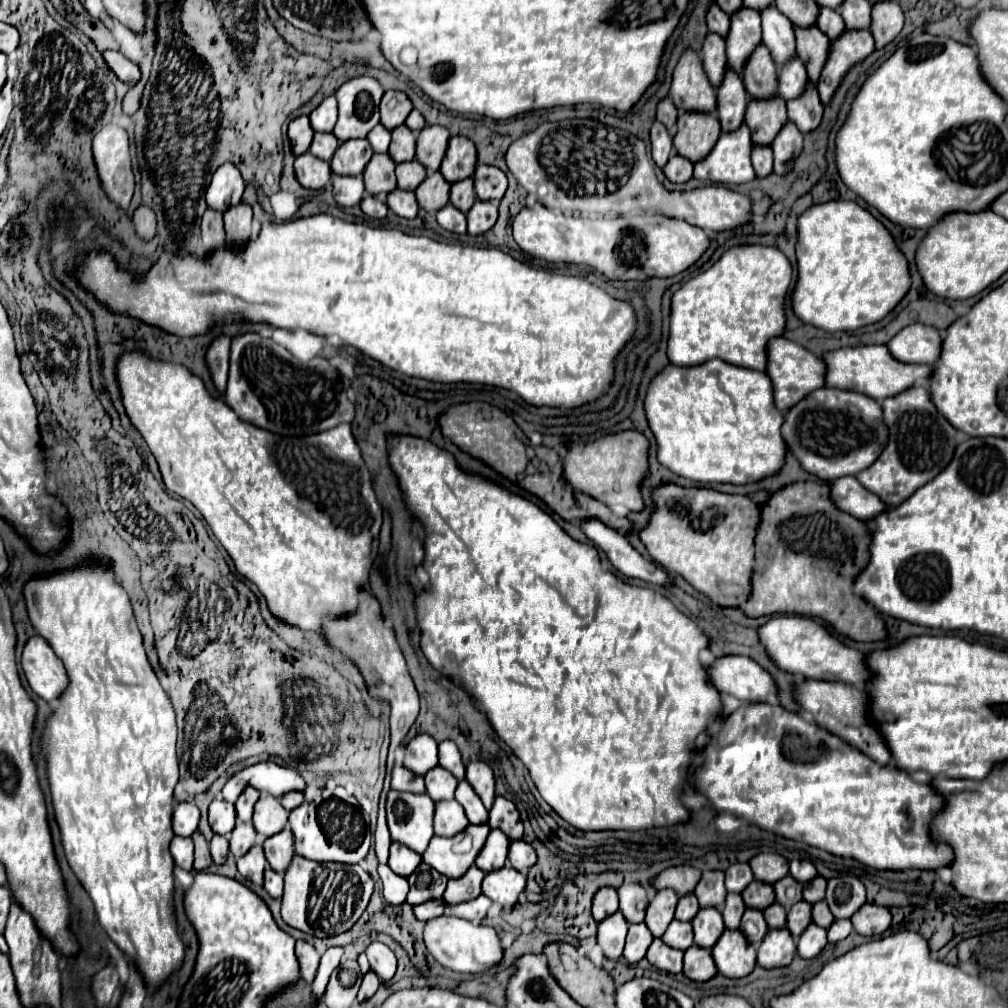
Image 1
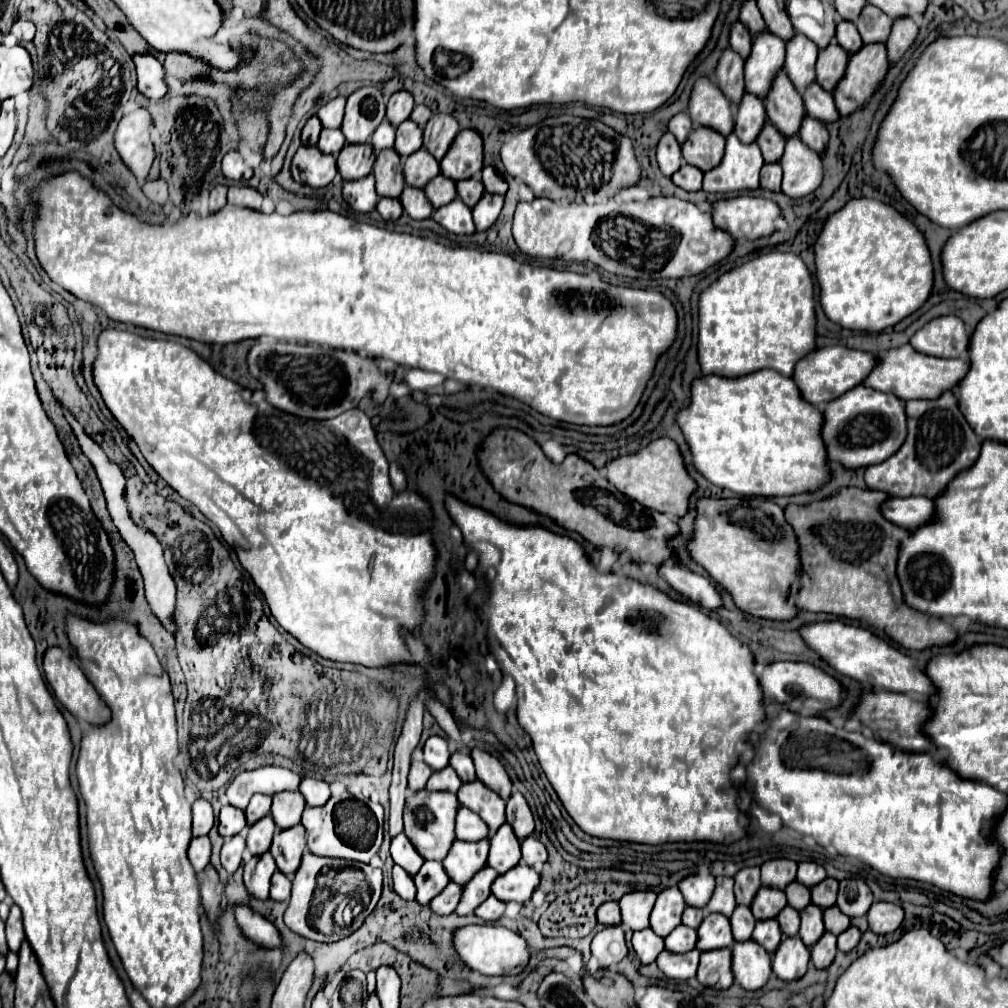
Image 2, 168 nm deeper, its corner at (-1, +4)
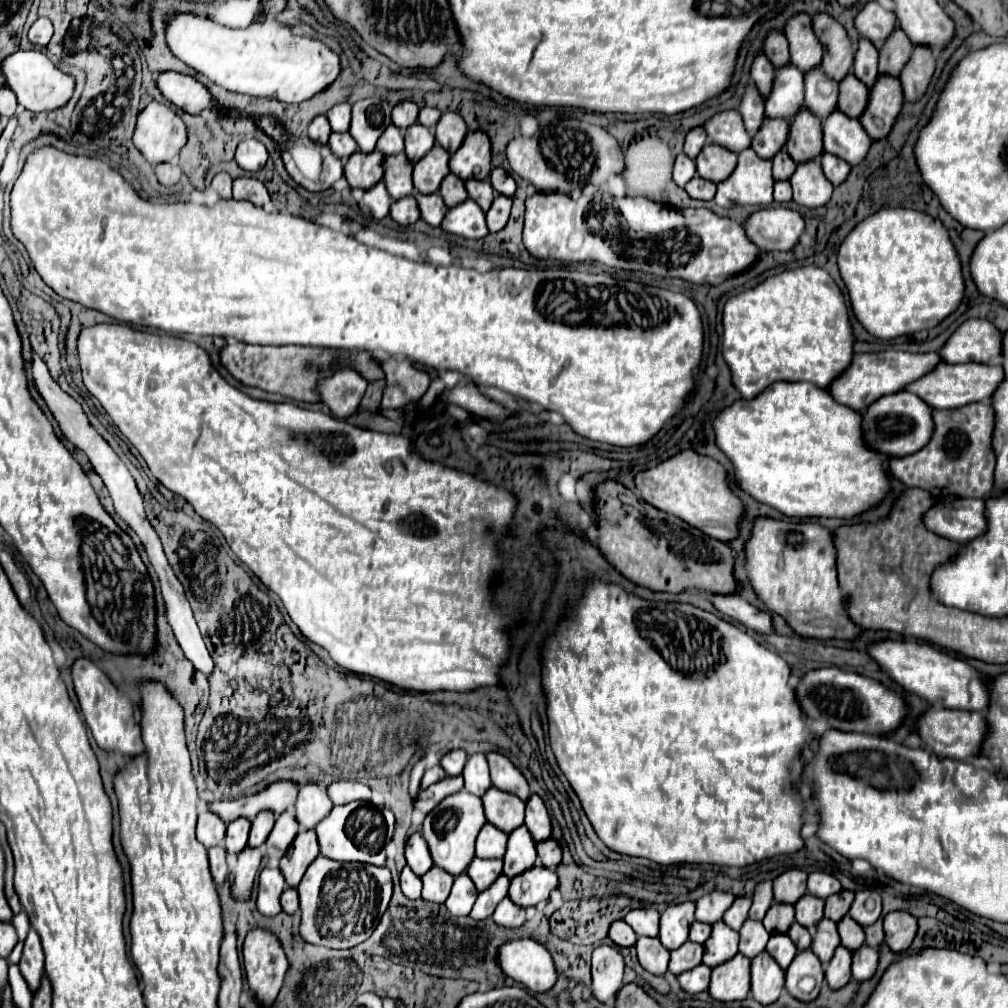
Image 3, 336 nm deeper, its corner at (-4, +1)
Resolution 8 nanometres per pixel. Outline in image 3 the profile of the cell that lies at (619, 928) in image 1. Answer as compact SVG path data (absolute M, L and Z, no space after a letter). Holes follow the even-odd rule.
M602 944L592 952L592 992L600 1002L612 1002L616 990L622 986L622 972L624 972L624 958L618 946Z

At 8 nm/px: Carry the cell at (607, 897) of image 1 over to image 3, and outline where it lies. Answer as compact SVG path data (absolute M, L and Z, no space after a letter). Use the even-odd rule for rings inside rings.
M616 920L610 924L610 930L608 930L608 936L612 938L612 942L616 946L634 946L636 942L636 936L634 936L634 930L624 922L624 920Z

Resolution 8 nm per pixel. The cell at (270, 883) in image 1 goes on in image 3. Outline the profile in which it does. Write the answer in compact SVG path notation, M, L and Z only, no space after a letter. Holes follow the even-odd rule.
M286 888L280 896L280 904L282 904L284 912L294 914L298 910L298 892L296 892L296 888Z

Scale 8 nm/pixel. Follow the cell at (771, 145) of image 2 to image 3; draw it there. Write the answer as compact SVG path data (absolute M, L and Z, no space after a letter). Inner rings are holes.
M778 150L776 156L772 158L772 174L774 174L774 180L788 180L790 174L794 172L794 166L796 162L790 158L790 154L786 154L786 150Z

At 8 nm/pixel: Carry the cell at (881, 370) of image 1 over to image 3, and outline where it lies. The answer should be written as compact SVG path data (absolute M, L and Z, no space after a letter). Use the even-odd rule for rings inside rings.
M940 362L930 372L926 372L922 378L918 378L916 382L910 382L904 390L916 394L932 408L958 408L958 406L966 406L966 402L988 400L990 394L994 392L996 382L1000 382L1000 380L1002 380L1000 364L976 364L976 362L946 364L946 362Z

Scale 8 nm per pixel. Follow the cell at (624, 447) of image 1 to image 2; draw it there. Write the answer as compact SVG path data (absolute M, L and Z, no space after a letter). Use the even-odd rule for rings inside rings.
M657 439L649 443L645 449L641 449L635 455L629 457L619 457L611 463L607 463L607 479L623 493L629 495L631 499L639 501L641 505L665 513L669 517L683 517L689 511L689 497L697 489L695 479L689 475L683 455L679 451L679 445L669 439Z

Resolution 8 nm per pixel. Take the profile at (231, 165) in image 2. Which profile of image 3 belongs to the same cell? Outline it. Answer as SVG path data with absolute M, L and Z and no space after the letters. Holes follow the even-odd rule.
M242 140L236 148L236 156L234 156L236 164L246 170L246 172L258 172L260 168L264 168L266 160L268 160L268 152L264 148L262 142L258 140Z

